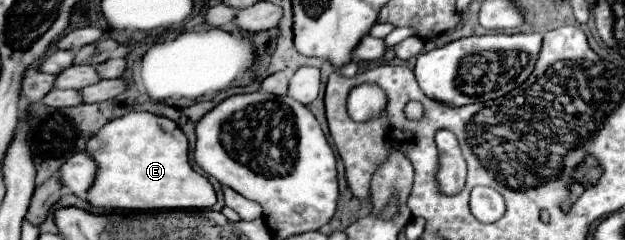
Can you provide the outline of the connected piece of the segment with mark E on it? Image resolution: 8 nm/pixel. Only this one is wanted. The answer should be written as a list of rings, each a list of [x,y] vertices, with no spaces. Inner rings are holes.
[[[131,112],[107,122],[87,144],[87,152],[99,162],[99,174],[87,198],[99,208],[123,210],[159,210],[159,208],[209,208],[217,202],[211,182],[197,174],[189,164],[189,140],[169,118],[151,112]]]

